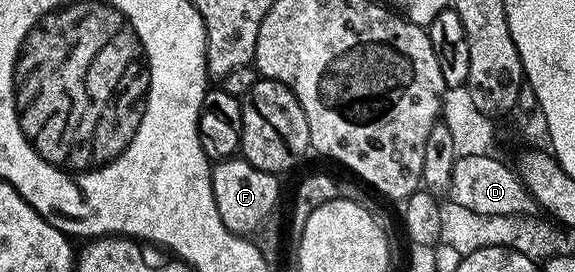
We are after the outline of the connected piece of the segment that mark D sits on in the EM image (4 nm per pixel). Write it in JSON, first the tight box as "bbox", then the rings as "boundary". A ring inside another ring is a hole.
{"bbox":[447,152,538,216],"boundary":[[[491,152],[484,155],[457,157],[450,175],[447,196],[450,201],[479,215],[522,216],[537,212],[538,206],[530,191],[522,183],[519,174]]]}

